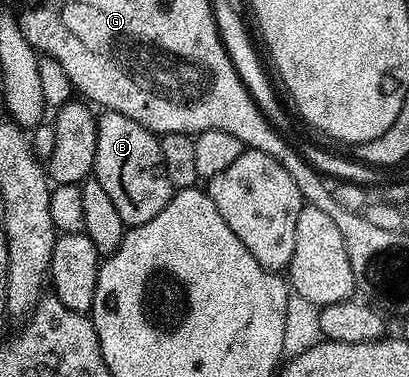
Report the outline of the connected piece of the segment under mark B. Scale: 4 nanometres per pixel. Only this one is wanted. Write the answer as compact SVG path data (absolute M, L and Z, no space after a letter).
M113 110L101 113L96 120L97 124L97 152L94 176L106 188L110 200L118 207L118 216L122 216L125 227L146 224L146 220L154 220L162 208L172 199L174 187L164 171L164 161L160 151L160 139L152 131L142 128L130 116L122 116Z

